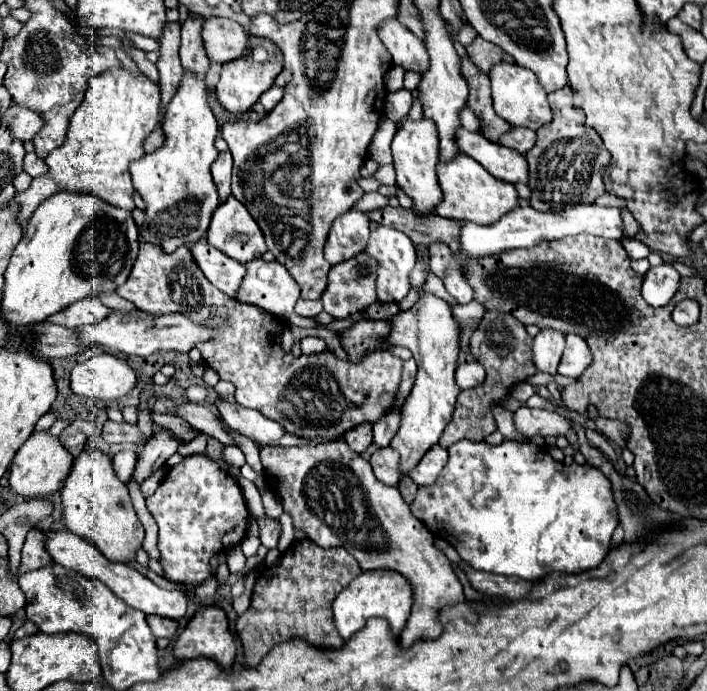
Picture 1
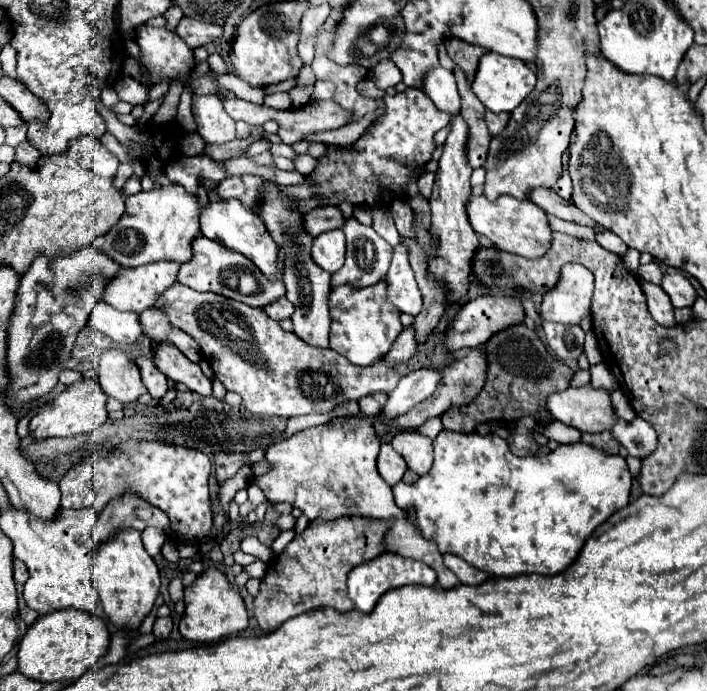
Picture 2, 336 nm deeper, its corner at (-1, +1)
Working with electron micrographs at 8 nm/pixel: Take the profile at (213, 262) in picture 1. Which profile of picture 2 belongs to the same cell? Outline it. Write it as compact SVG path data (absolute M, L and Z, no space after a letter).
M166 260L138 268L126 268L126 272L120 272L106 286L102 300L112 304L116 310L142 314L166 288L176 282L180 266L182 264Z

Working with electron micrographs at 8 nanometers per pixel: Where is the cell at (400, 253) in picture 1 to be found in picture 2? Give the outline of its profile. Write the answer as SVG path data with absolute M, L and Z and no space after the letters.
M402 244L394 246L390 270L386 274L386 282L388 282L386 298L400 312L416 316L422 310L422 294L418 290L418 284L414 280L414 272L408 262L408 250Z

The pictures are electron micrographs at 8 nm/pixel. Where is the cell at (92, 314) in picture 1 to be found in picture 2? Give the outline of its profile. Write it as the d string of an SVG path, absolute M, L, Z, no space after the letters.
M98 302L88 322L90 328L104 332L120 346L130 346L142 334L138 314L136 312L120 312L110 304Z

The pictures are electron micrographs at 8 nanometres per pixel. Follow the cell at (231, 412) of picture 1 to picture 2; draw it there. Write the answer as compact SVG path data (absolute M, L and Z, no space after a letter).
M160 342L156 346L156 366L174 382L184 384L200 396L212 396L212 382L202 374L200 366L190 362L174 344Z

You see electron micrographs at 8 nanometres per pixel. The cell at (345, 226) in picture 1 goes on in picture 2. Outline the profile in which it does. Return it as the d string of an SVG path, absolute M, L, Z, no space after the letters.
M330 230L314 238L312 258L326 272L336 272L344 264L346 256L346 238L342 230Z

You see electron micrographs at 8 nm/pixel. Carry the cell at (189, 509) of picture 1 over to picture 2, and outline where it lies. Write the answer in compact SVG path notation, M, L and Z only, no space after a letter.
M146 528L142 532L142 542L144 542L144 548L154 556L154 558L160 558L160 548L164 544L164 532L160 528Z

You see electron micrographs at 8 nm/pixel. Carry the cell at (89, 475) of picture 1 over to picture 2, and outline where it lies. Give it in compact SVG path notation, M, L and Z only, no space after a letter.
M136 528L120 530L114 538L100 542L94 550L92 584L96 584L104 612L116 628L138 630L142 618L152 610L160 592L160 570L154 558L144 550Z

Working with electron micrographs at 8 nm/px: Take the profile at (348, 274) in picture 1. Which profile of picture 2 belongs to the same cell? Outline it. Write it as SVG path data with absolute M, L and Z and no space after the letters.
M350 218L346 224L344 224L344 234L346 234L346 264L332 274L332 288L336 286L344 286L348 284L350 288L368 288L368 286L374 286L378 284L386 272L388 272L388 266L390 266L390 256L392 256L392 246L380 238L372 226L364 226L360 224L356 218Z

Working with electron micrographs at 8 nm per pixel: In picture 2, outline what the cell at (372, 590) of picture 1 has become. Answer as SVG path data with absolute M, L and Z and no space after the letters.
M382 554L378 558L374 558L372 562L368 564L360 564L358 568L354 568L350 574L348 574L348 596L350 600L354 602L356 610L360 612L372 612L378 598L392 590L392 588L400 588L400 586L406 586L406 584L420 584L420 586L434 586L436 582L436 572L426 566L424 562L418 562L418 560L408 560L408 558L402 558L402 556L392 556L392 554Z

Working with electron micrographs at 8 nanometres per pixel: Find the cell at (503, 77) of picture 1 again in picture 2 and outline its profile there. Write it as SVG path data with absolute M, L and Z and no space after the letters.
M488 52L478 64L472 90L488 110L498 114L498 112L512 112L534 90L534 84L536 84L536 74L530 70L526 62L520 62L516 58L508 58L496 52Z

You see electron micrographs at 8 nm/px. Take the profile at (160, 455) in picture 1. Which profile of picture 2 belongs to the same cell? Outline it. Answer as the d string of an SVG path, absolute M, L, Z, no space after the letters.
M132 490L122 492L116 500L110 500L102 514L98 516L96 526L92 528L94 542L98 544L100 540L106 540L108 536L114 536L120 528L136 528L144 530L148 526L158 526L170 536L170 520L160 512L158 508L150 508L146 500L140 500Z

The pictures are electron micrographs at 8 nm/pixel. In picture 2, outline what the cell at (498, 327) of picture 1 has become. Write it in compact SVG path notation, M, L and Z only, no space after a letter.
M524 322L496 332L482 346L482 352L488 364L486 382L478 396L468 404L452 406L442 414L442 424L446 430L470 434L482 422L514 422L522 416L538 418L538 408L546 404L546 398L568 388L574 374L568 366L548 354L544 342Z

